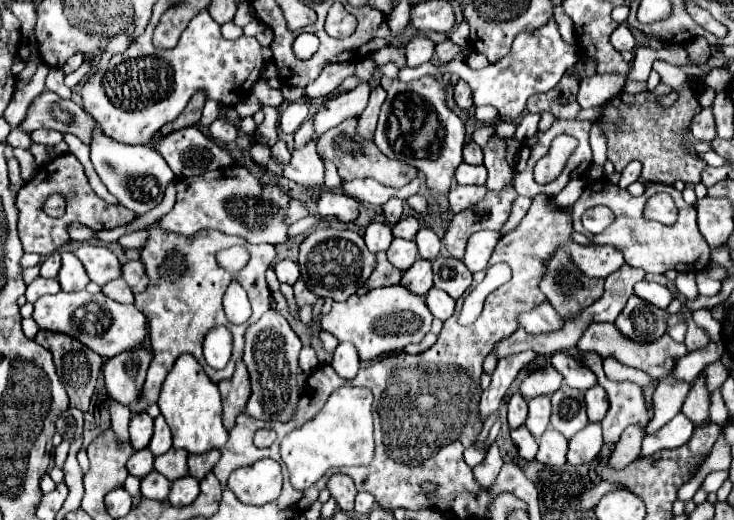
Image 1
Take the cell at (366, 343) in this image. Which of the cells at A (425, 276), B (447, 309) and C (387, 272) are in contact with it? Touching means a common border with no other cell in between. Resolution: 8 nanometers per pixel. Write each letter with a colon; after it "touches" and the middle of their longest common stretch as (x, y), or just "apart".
A: touches (411, 290)
B: touches (428, 307)
C: touches (389, 285)

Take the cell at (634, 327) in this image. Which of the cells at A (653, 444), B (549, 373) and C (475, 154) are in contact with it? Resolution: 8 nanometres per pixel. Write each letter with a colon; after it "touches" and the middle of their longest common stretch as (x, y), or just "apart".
A: apart
B: apart
C: apart

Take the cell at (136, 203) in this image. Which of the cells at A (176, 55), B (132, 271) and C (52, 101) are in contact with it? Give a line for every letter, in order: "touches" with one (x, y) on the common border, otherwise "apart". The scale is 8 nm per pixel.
A: touches (119, 140)
B: apart
C: touches (91, 134)

